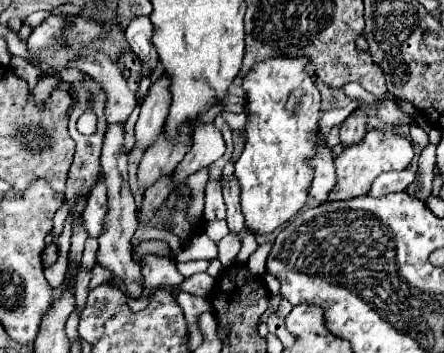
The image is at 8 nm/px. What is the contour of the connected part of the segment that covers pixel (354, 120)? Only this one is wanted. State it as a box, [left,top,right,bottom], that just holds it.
[341,106,367,146]

